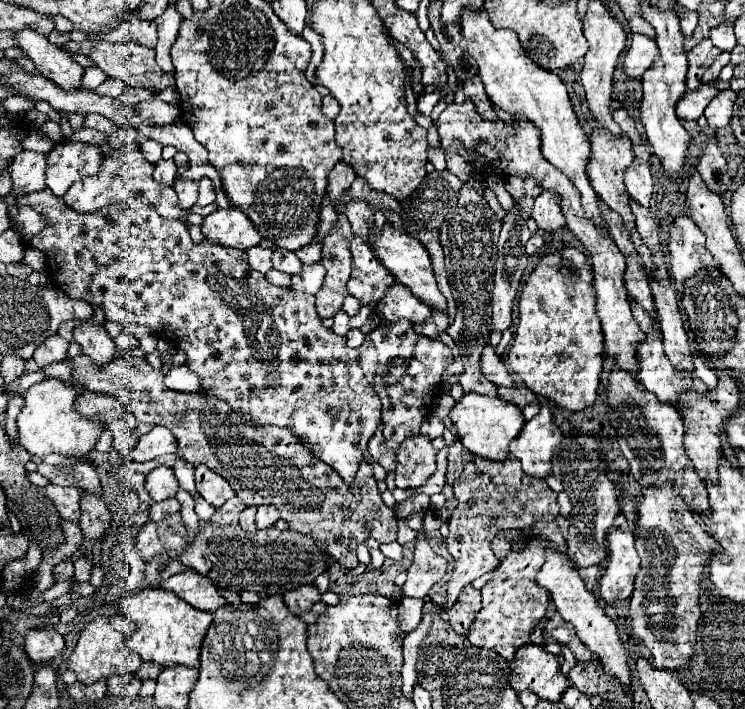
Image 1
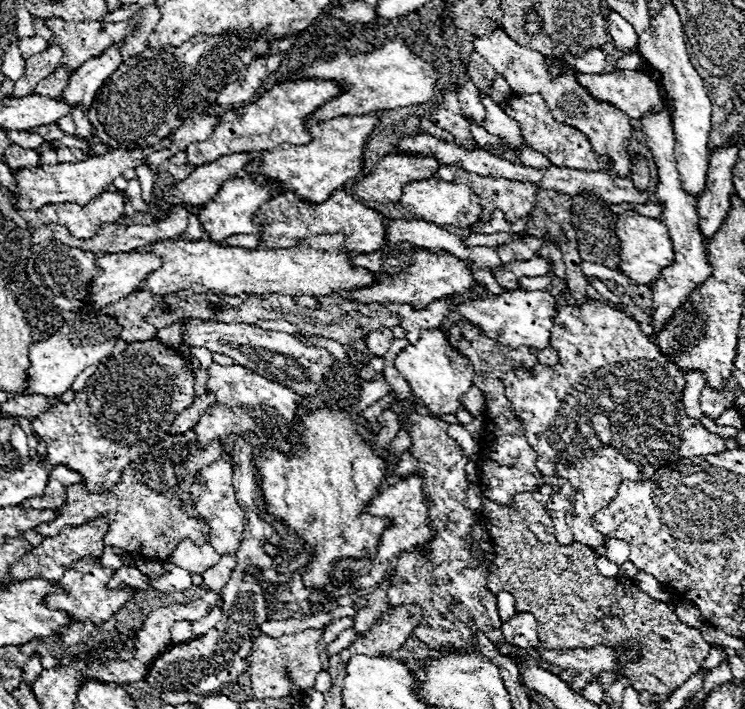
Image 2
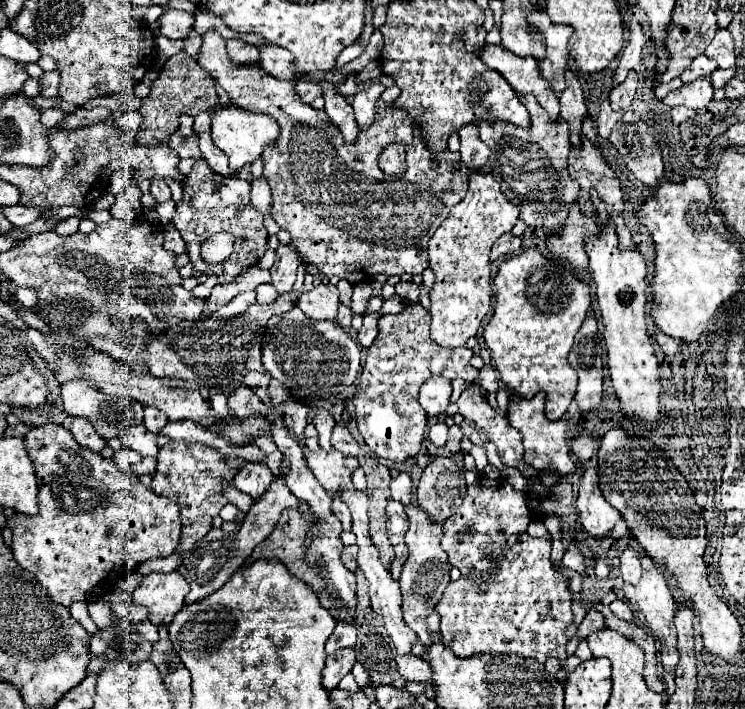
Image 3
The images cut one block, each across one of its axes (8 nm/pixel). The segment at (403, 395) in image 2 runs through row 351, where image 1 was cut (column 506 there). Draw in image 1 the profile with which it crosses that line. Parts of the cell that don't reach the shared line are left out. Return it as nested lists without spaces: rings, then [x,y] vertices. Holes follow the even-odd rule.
[[[520,386],[520,388],[514,388],[514,390],[510,390],[510,388],[500,388],[500,390],[498,390],[498,396],[500,396],[502,400],[516,402],[518,408],[524,408],[524,406],[528,406],[528,404],[532,404],[532,402],[540,402],[540,398],[538,398],[536,394],[532,394],[526,386]]]

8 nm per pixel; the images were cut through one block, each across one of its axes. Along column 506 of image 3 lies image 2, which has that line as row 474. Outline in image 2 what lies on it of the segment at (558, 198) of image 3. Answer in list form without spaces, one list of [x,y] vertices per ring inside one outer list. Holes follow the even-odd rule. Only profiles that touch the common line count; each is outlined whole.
[[[168,434],[158,444],[150,446],[148,452],[138,456],[122,472],[120,484],[112,490],[94,494],[88,492],[84,484],[74,484],[66,490],[66,504],[58,510],[58,518],[34,528],[42,536],[56,536],[66,526],[82,526],[90,520],[110,514],[110,528],[104,536],[106,546],[122,548],[126,552],[140,552],[146,558],[166,560],[176,550],[176,546],[190,538],[196,546],[208,542],[208,524],[200,518],[188,516],[184,504],[192,504],[188,486],[196,480],[198,472],[222,456],[222,446],[218,440],[200,448],[192,442],[192,434]]]

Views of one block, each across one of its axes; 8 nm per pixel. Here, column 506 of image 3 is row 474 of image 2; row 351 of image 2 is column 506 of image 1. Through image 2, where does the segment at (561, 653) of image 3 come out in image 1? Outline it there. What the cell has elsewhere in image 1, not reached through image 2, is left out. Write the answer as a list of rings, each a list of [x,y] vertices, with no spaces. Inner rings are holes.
[[[536,536],[534,540],[530,540],[530,542],[526,545],[526,548],[524,550],[518,550],[518,552],[508,552],[508,556],[498,564],[498,568],[494,570],[494,576],[492,576],[492,580],[482,588],[482,610],[476,614],[476,620],[472,622],[472,626],[470,626],[470,632],[468,632],[468,642],[472,644],[472,646],[482,646],[482,648],[490,648],[490,650],[494,650],[496,654],[500,654],[502,658],[506,658],[508,662],[514,658],[514,654],[516,654],[516,648],[520,648],[522,644],[528,644],[530,642],[530,632],[532,632],[532,628],[544,618],[544,614],[546,614],[546,608],[548,608],[548,592],[540,586],[540,584],[536,584],[536,574],[538,574],[538,570],[540,570],[540,566],[542,566],[542,562],[544,562],[544,549],[550,547],[550,548],[556,548],[556,550],[560,550],[566,558],[568,558],[567,552],[564,550],[559,549],[559,547],[551,542],[546,536]]]

